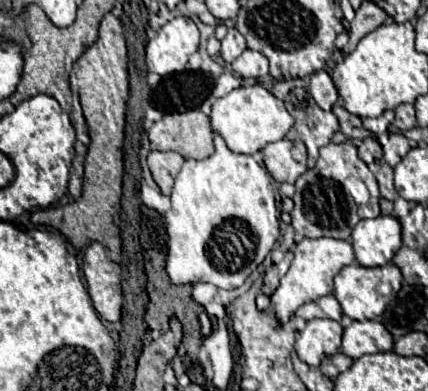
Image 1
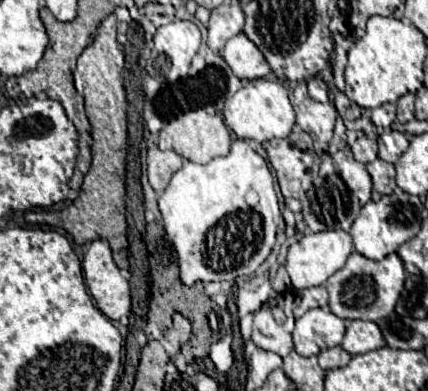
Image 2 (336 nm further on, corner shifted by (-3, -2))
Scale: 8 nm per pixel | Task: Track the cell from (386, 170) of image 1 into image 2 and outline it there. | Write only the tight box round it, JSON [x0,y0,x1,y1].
[367,160,397,194]

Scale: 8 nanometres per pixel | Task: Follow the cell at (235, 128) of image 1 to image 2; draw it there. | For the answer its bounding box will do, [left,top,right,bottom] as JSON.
[223,78,295,142]

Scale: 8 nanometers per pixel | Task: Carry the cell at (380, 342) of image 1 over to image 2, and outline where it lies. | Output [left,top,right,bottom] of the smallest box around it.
[341,320,385,356]

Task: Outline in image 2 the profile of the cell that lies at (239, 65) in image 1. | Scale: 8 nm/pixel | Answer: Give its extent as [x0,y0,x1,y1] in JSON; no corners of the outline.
[221,34,271,80]

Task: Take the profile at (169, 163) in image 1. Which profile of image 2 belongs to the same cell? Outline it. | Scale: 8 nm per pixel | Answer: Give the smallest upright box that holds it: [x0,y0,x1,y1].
[147,136,183,194]

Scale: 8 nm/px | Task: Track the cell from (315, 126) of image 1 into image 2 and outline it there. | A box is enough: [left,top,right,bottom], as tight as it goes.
[291,82,337,154]

